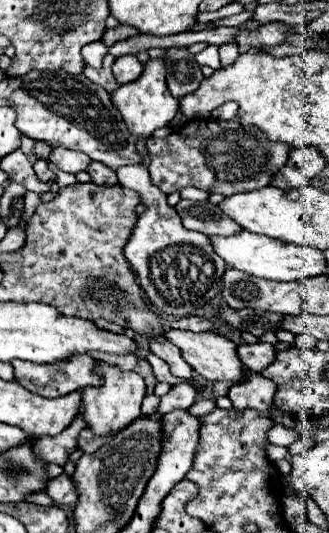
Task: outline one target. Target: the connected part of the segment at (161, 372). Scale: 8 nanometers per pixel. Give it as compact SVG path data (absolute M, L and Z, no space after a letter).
M149 353L149 355L147 355L147 361L151 363L151 367L153 367L153 373L155 373L157 381L165 381L165 383L169 383L171 387L175 387L177 383L183 383L181 379L177 379L177 377L173 377L173 375L171 375L169 365L167 365L163 359L159 359L157 355Z

